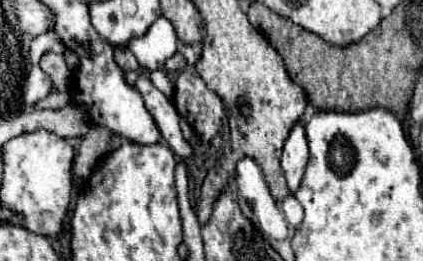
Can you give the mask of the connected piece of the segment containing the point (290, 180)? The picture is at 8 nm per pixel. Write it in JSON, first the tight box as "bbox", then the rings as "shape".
{"bbox":[281,120,309,192],"shape":[[[299,120],[289,132],[281,156],[281,168],[285,172],[287,186],[291,192],[299,188],[307,160],[309,160],[309,146],[305,138],[305,124]]]}

